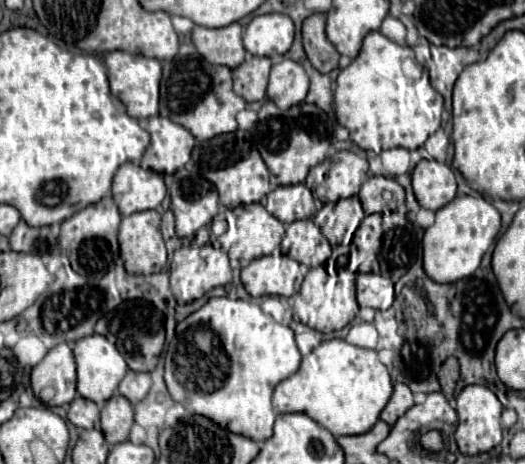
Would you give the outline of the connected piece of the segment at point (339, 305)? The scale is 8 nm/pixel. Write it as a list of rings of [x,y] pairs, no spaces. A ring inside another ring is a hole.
[[[324,273],[325,301],[317,307],[315,329],[329,333],[343,329],[349,321],[353,321],[357,313],[355,301],[355,285],[341,287],[338,273]],[[339,283],[339,285],[337,285]]]

